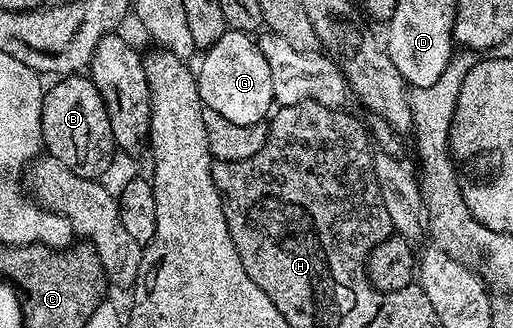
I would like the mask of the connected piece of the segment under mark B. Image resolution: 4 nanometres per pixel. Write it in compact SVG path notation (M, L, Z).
M82 73L68 74L46 87L41 108L41 132L46 153L65 164L77 176L103 176L111 166L111 157L117 154L113 132L101 92Z

